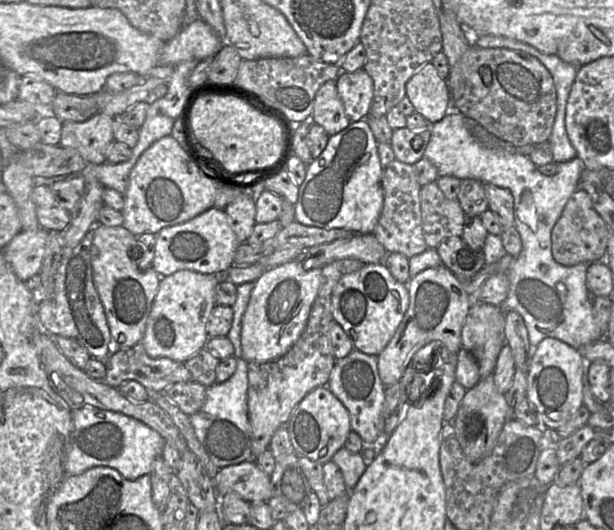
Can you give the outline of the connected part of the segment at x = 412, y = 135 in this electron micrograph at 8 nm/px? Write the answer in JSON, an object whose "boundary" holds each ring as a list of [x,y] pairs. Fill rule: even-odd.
{"boundary":[[[427,126],[419,130],[408,128],[395,129],[390,141],[395,159],[406,164],[413,165],[422,159],[431,136],[431,127]],[[420,138],[422,145],[418,149],[412,148],[412,141]]]}

